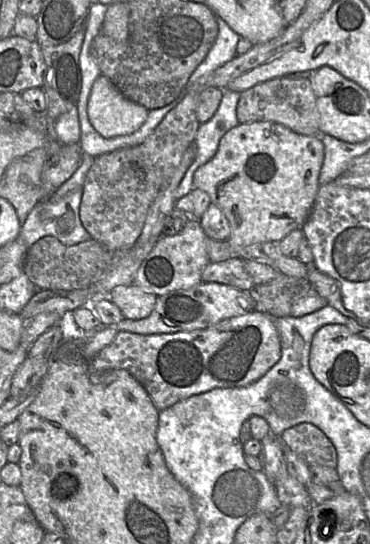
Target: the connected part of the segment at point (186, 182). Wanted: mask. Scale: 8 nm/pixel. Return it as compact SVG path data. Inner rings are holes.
M224 90L216 113L209 121L200 124L194 140L196 156L178 185L176 201L192 191L196 170L215 156L221 138L240 124L237 119L239 99L239 92Z

